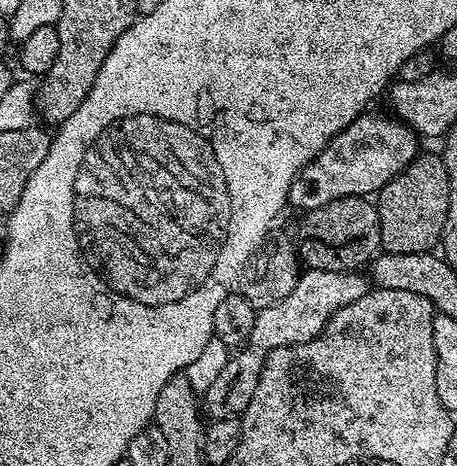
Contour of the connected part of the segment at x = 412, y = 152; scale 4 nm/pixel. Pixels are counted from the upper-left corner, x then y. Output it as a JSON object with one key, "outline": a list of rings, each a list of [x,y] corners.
{"outline":[[[370,114],[359,115],[352,125],[328,141],[328,145],[314,160],[296,173],[288,200],[291,208],[299,207],[299,212],[305,213],[340,197],[377,196],[382,187],[388,185],[388,181],[397,177],[420,154],[420,139],[413,127],[397,117],[385,119],[382,115]]]}

